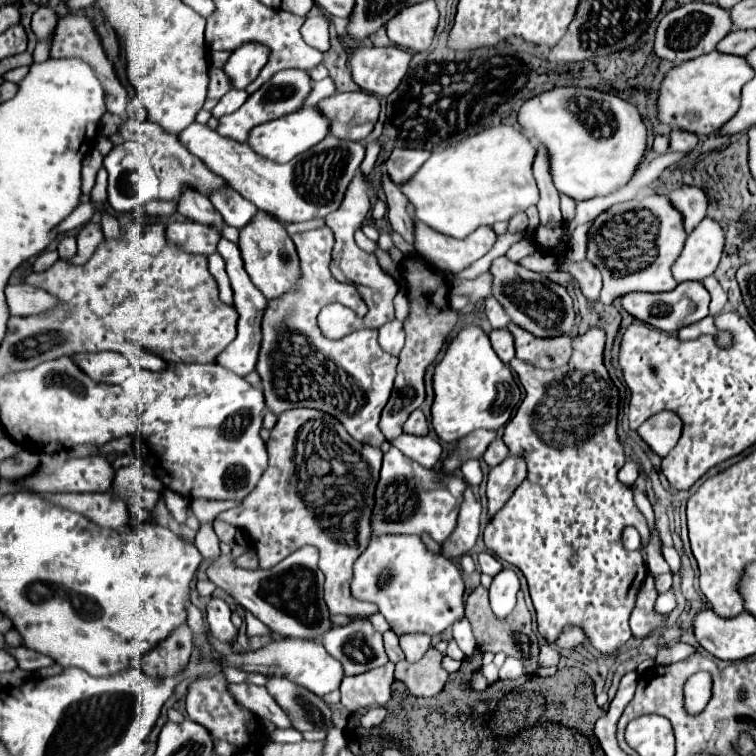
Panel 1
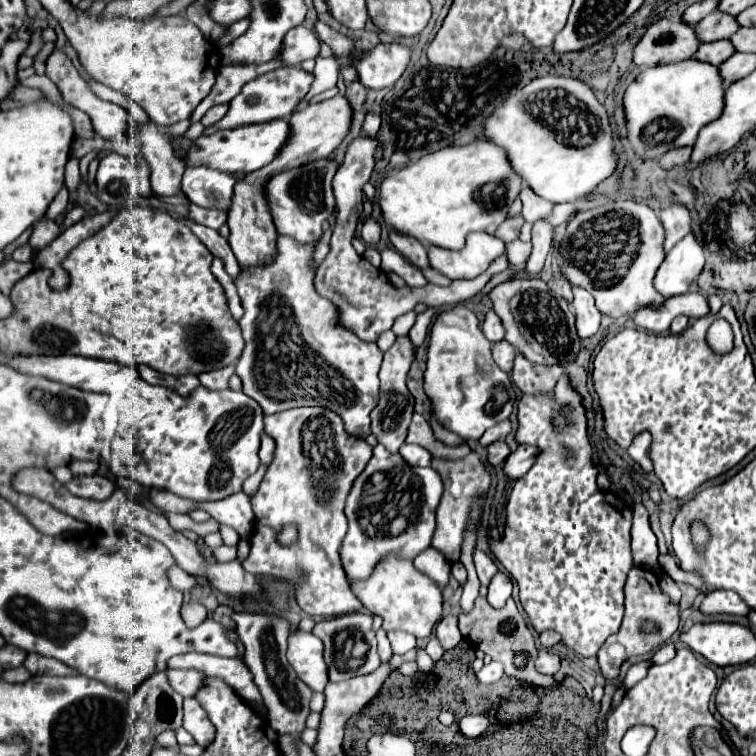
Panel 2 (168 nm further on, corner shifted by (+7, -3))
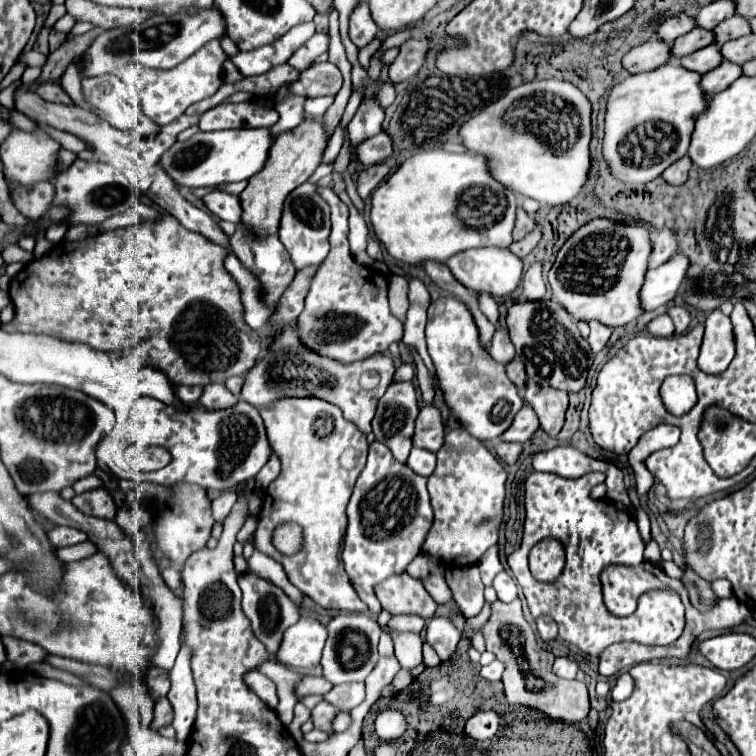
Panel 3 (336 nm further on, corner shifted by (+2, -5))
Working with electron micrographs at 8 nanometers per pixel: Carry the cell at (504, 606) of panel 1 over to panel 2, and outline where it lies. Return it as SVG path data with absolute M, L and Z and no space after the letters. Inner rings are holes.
M496 572L490 586L488 586L488 602L494 608L504 606L504 602L512 596L512 580L504 572Z

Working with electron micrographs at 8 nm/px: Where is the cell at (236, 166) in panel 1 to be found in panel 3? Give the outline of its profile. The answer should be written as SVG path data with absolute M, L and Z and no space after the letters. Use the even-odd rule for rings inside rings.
M305 182L299 188L295 188L283 206L283 218L279 226L279 240L287 248L293 264L301 270L309 264L321 264L325 256L329 254L329 232L331 232L331 212L329 204L321 198L317 192L319 186L313 182Z

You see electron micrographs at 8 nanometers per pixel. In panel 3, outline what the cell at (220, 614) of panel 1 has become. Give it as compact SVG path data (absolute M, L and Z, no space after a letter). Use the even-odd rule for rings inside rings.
M181 636L181 652L171 670L171 690L167 694L167 698L175 710L173 728L177 730L177 738L181 742L185 742L189 738L189 732L193 730L193 720L197 714L195 684L191 678L191 656L193 656L193 652L185 644L185 636Z

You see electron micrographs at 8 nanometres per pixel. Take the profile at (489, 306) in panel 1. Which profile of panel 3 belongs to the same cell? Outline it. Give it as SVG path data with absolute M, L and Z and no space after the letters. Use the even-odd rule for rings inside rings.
M497 328L495 334L493 334L493 340L491 340L491 346L489 346L489 354L501 362L501 364L507 364L513 360L515 356L515 348L513 348L513 342L509 340L509 334L505 332L505 328Z

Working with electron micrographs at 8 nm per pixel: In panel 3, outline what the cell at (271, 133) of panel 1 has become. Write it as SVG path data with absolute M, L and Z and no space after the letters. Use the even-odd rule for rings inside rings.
M239 128L239 130L217 130L217 132L197 132L187 142L175 142L161 158L165 172L181 186L199 188L215 186L221 182L249 180L261 168L265 168L269 148L275 136L271 128Z

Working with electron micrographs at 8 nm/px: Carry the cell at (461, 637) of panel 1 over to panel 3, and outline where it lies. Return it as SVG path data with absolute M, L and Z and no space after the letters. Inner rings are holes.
M431 618L427 624L427 642L435 648L443 662L453 656L459 640L461 632L455 628L451 618Z

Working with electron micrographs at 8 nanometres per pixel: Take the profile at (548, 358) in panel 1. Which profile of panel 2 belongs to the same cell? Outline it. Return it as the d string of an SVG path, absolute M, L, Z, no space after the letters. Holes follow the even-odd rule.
M516 358L514 370L512 370L512 380L524 394L552 396L554 386L562 374L564 374L564 366L552 366L552 368L532 366L526 358Z

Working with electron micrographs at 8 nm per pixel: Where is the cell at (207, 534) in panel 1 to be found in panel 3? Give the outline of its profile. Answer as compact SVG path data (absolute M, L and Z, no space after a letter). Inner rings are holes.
M223 492L223 494L219 494L217 498L213 498L213 504L211 504L211 508L213 508L213 518L215 518L217 522L223 522L223 520L225 520L225 514L231 512L235 500L237 500L237 494L235 494L235 492Z

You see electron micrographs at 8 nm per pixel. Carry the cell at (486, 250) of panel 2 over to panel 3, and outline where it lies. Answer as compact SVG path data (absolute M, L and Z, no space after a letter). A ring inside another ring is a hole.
M473 248L451 256L447 262L451 274L469 290L485 290L495 298L505 298L515 292L521 282L523 262L509 248Z

